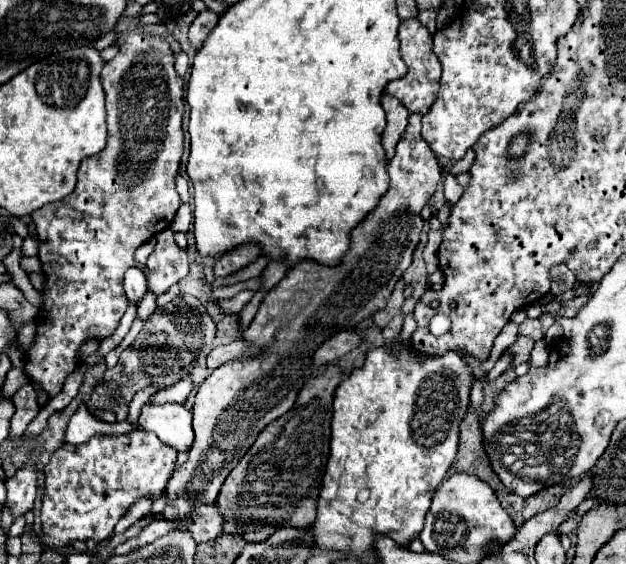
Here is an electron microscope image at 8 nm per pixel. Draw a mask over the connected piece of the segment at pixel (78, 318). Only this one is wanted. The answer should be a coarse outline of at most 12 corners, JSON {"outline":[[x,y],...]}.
{"outline":[[115,27],[107,147],[31,215],[47,289],[25,373],[49,397],[115,331],[133,251],[181,205],[183,79]]}

